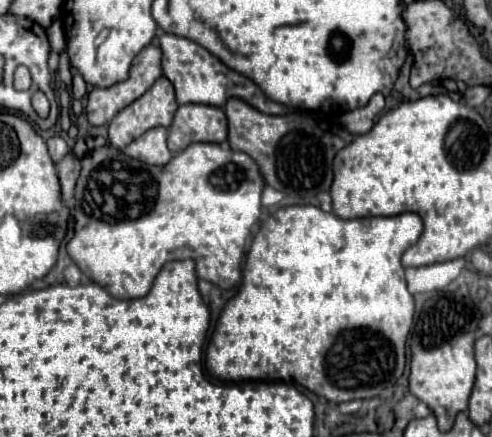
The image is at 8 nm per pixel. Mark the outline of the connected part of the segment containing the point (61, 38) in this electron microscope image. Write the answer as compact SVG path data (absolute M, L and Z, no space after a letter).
M61 18L53 20L53 24L47 28L47 36L49 36L53 52L65 52L67 50L67 38L65 38L65 32L61 26Z

